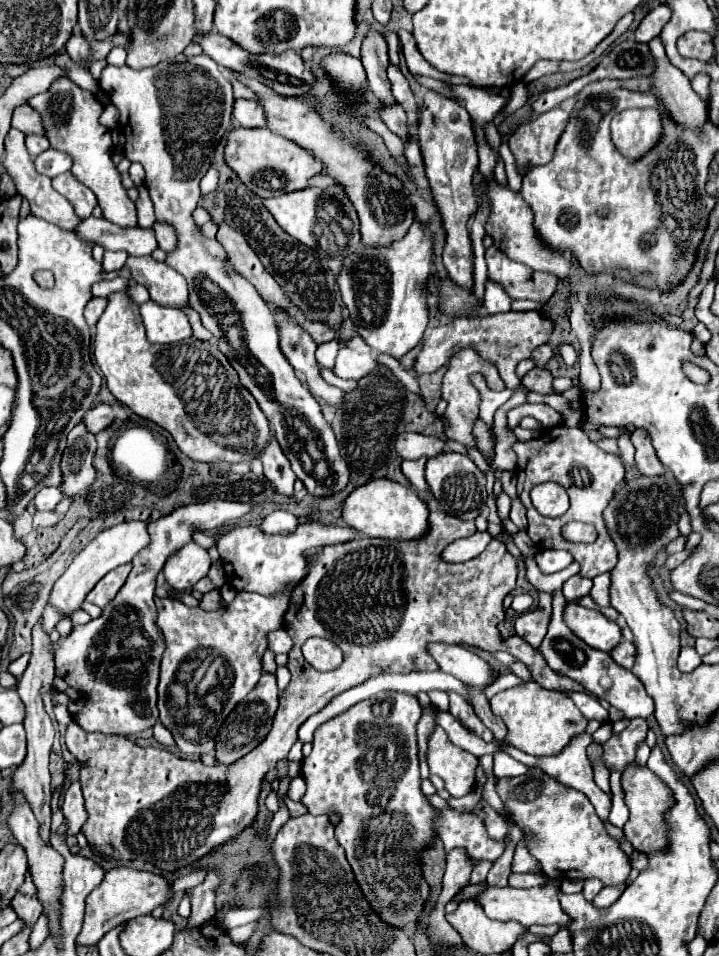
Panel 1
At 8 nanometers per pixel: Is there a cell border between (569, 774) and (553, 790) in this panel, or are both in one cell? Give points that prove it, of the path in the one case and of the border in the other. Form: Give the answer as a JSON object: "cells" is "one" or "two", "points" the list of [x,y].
{"cells":"two","points":[[529,767],[541,767],[546,774],[553,776],[558,782],[584,792],[588,800],[593,804],[596,814],[605,821]]}

